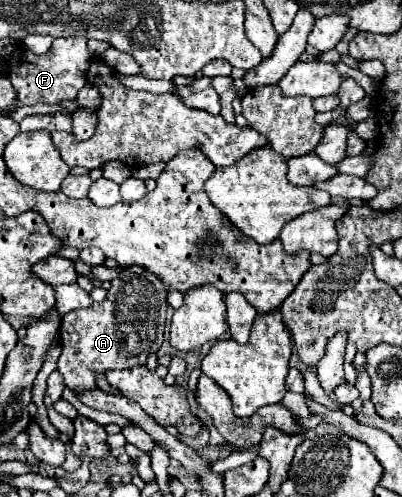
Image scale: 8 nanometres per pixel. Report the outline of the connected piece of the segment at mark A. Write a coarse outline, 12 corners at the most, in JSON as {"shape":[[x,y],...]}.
{"shape":[[141,266],[105,302],[61,320],[71,390],[145,364],[163,344],[167,290]]}

